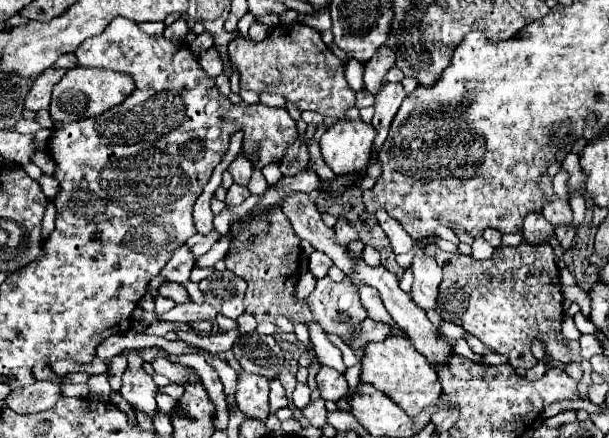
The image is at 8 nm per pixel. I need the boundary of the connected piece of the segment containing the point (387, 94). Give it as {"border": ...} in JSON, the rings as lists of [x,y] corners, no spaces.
{"border":[[[384,83],[382,91],[376,95],[376,103],[374,103],[374,119],[372,125],[376,129],[376,139],[374,139],[374,151],[382,149],[382,143],[388,135],[388,127],[398,111],[398,107],[402,105],[402,101],[408,97],[408,93],[404,91],[402,83]]]}

